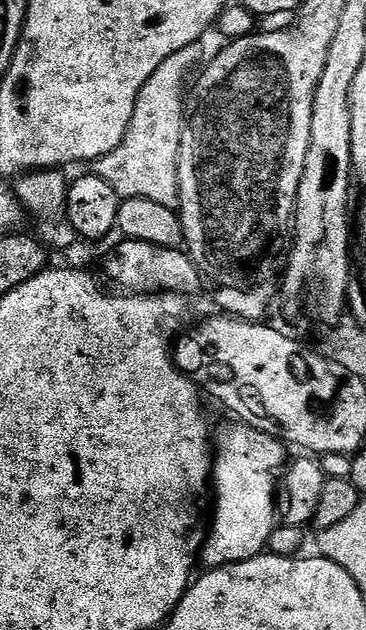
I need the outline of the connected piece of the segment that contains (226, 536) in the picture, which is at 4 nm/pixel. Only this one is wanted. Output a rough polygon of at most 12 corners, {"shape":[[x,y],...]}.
{"shape":[[235,423],[213,445],[208,570],[253,559],[289,461]]}

